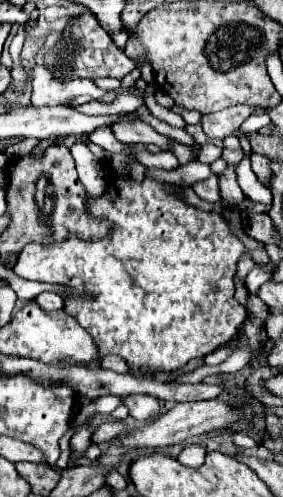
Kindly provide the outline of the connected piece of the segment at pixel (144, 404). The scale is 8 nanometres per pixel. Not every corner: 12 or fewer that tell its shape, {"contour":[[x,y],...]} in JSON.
{"contour":[[126,396],[130,416],[152,420],[160,412],[152,396]]}

